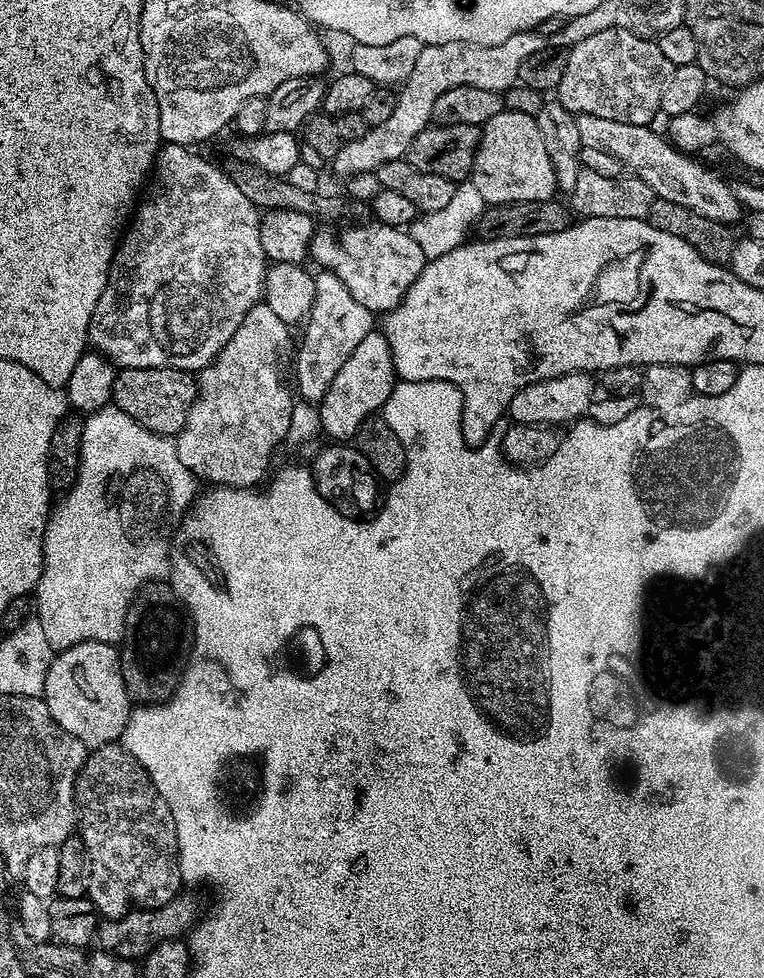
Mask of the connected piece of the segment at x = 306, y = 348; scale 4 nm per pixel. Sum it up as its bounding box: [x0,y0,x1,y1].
[294,270,374,406]

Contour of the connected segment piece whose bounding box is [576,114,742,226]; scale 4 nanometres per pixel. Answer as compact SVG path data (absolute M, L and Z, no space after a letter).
M592 114L576 116L578 138L581 149L592 152L605 152L620 163L625 164L631 175L638 177L650 190L654 190L657 198L666 202L678 202L678 206L686 206L686 210L694 210L694 214L702 214L702 218L714 218L714 222L735 225L742 205L736 196L736 189L727 184L716 172L711 172L695 155L681 152L663 135L655 132L655 127L646 125L627 125L625 122L614 122Z

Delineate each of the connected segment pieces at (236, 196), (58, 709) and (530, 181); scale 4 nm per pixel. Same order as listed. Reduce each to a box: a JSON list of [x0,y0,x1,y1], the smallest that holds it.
[[88,144,266,373],[42,642,130,750],[470,110,557,206]]

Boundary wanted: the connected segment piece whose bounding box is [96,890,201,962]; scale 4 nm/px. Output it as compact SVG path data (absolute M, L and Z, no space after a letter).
M181 891L180 895L161 908L139 908L137 912L117 920L101 919L96 930L99 947L105 952L113 952L118 958L140 962L164 940L180 940L185 934L191 933L201 915L200 900L192 892L195 891Z

